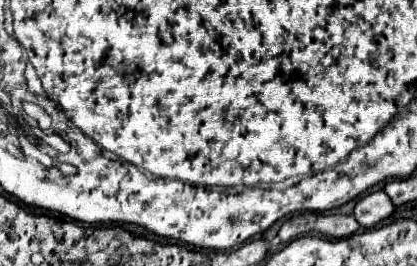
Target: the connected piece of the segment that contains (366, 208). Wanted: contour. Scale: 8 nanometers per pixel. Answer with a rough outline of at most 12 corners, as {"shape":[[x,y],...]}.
{"shape":[[383,191],[357,201],[353,217],[361,227],[375,227],[393,213]]}

